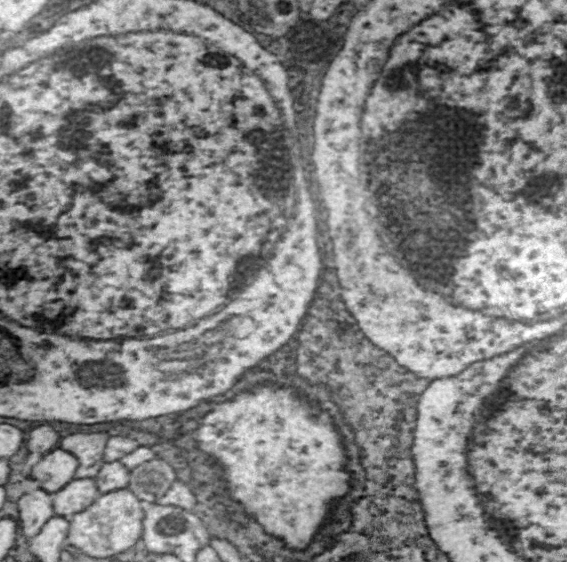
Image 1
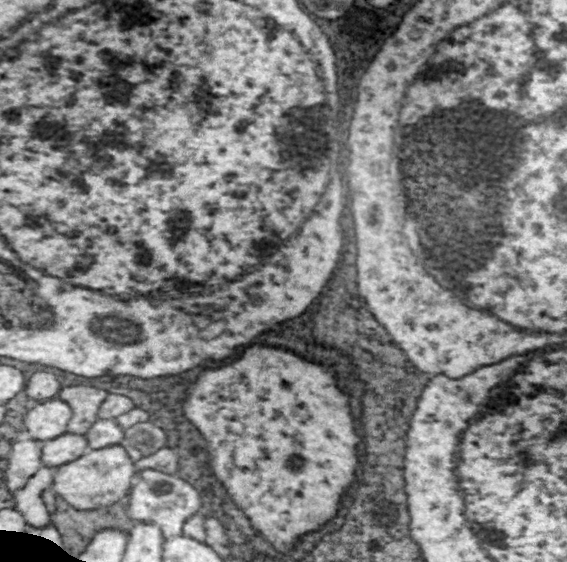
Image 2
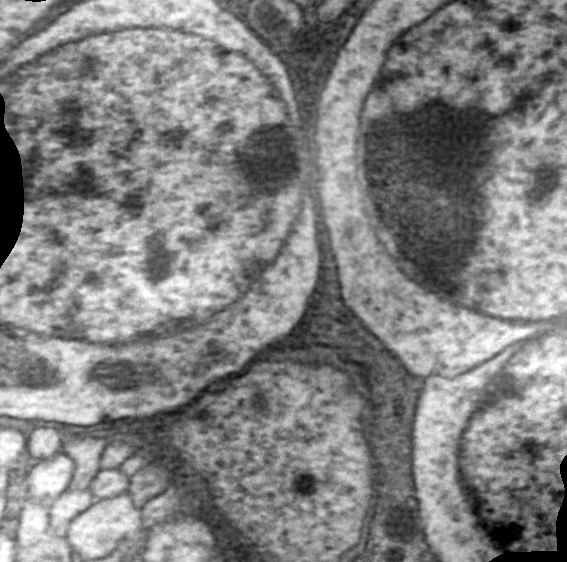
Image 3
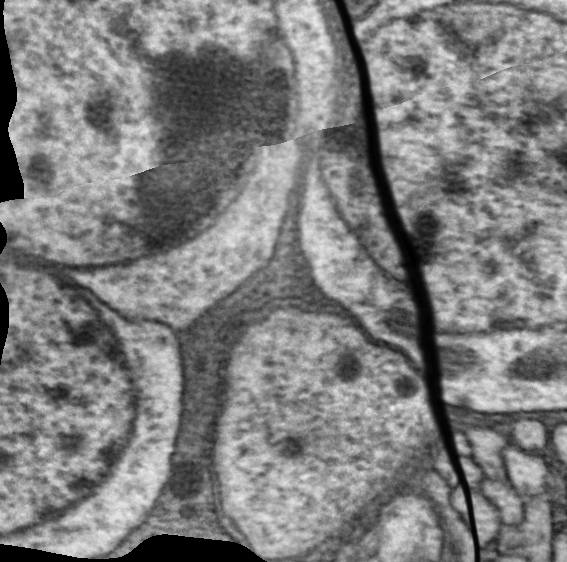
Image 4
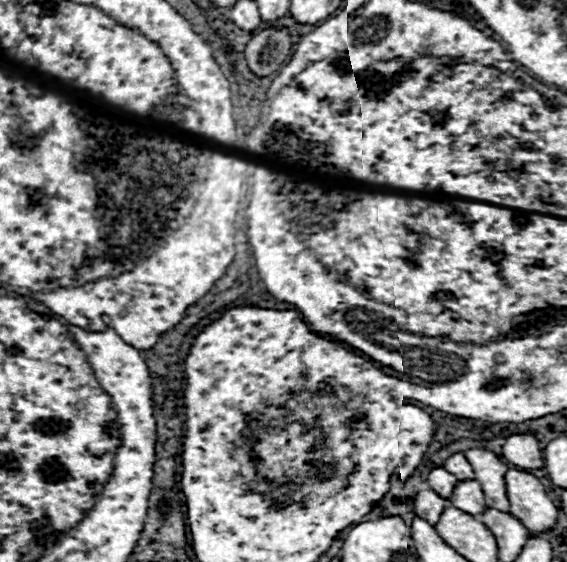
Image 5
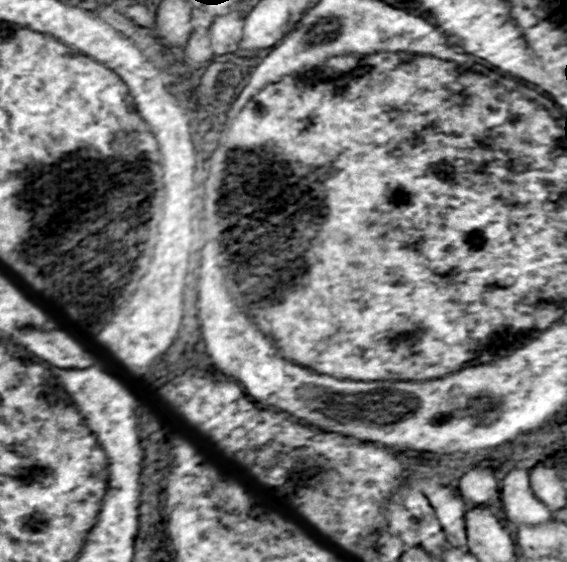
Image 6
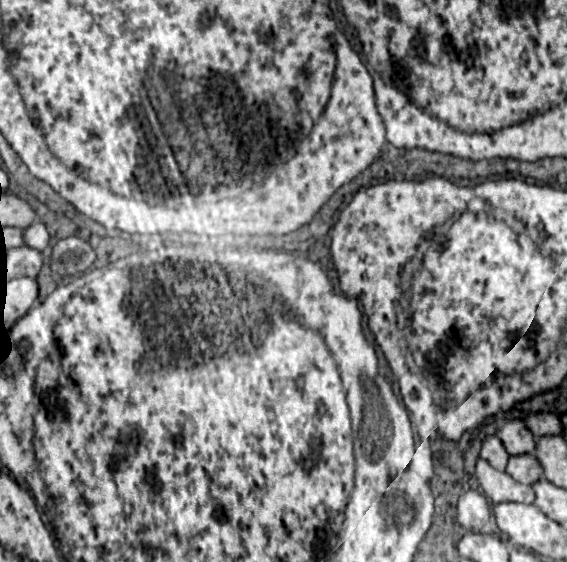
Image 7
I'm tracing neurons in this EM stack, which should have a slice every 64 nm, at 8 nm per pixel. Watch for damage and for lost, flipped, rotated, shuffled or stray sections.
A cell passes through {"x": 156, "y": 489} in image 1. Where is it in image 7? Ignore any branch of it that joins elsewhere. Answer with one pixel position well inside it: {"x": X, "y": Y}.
{"x": 542, "y": 423}

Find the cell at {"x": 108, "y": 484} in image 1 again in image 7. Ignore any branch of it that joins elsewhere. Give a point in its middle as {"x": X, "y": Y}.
{"x": 526, "y": 468}

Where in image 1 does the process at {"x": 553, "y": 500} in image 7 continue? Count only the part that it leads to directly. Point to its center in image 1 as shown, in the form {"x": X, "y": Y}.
{"x": 72, "y": 500}

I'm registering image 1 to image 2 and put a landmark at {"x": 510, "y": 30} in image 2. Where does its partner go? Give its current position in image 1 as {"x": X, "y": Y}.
{"x": 459, "y": 27}

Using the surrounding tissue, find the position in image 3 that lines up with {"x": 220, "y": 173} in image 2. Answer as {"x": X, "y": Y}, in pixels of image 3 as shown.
{"x": 191, "y": 207}

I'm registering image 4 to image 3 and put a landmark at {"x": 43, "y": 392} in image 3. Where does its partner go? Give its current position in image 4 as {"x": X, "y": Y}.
{"x": 532, "y": 383}

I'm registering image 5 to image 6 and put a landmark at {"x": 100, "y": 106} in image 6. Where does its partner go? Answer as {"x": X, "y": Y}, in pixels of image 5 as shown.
{"x": 140, "y": 80}

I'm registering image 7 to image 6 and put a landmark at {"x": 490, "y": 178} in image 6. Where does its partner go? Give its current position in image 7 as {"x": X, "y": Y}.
{"x": 160, "y": 530}

